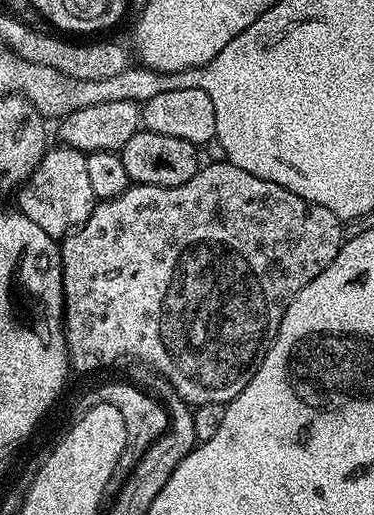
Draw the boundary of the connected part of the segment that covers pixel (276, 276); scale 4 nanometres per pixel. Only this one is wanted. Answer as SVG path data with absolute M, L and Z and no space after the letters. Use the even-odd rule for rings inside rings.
M227 160L214 162L205 165L197 170L196 175L186 184L181 186L137 186L129 185L126 192L122 192L113 198L105 198L97 201L92 207L92 214L77 226L70 234L64 235L59 243L60 251L60 271L62 272L62 284L64 285L64 317L66 319L66 329L64 340L68 347L68 361L71 369L76 370L96 370L99 366L108 366L115 358L120 358L123 354L129 354L132 358L137 358L140 362L145 362L152 370L157 370L166 381L169 382L171 393L182 396L184 401L193 407L208 404L210 402L232 402L242 388L254 376L254 372L260 367L260 362L264 358L264 353L268 350L274 339L278 328L282 324L282 316L286 312L289 302L280 302L282 298L282 280L284 278L309 278L314 280L326 269L338 256L340 247L345 241L346 233L342 227L342 219L334 216L330 208L322 208L322 204L310 204L302 200L302 196L294 196L286 188L274 184L270 180L262 180L258 176L250 176L250 172L242 172L234 164ZM223 198L233 198L240 202L236 206L236 211L232 214L232 223L228 230L216 230L212 222L208 222L208 206L215 202L220 202ZM272 300L278 302L276 310L278 316L274 324L270 324L270 310L272 310Z

